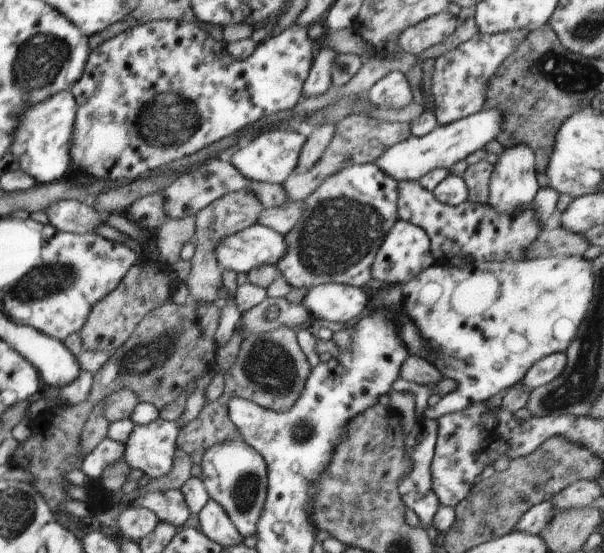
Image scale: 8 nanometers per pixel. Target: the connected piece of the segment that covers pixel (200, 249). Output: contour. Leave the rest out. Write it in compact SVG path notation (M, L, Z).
M240 190L214 200L195 215L196 233L193 240L196 242L196 249L191 260L192 269L185 281L187 288L189 288L189 294L194 300L207 302L207 304L220 302L219 290L221 290L221 286L224 286L223 280L221 280L223 269L217 262L215 248L227 236L233 236L233 234L237 234L237 232L241 232L241 230L257 223L257 218L259 218L263 209L261 200L255 196L253 190Z

